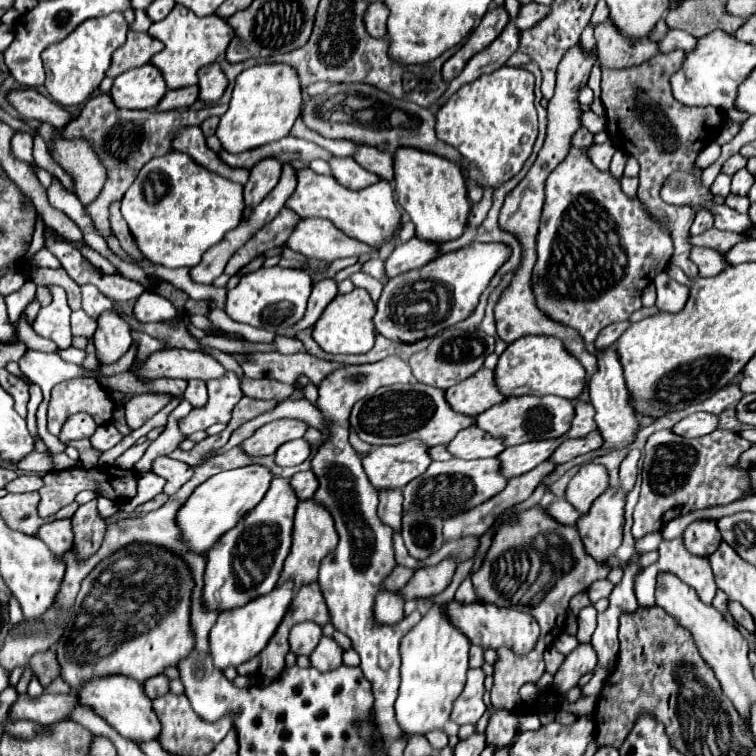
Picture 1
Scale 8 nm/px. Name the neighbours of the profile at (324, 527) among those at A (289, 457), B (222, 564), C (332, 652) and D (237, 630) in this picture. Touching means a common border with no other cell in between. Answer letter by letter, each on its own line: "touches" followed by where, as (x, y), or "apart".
A: apart
B: touches (290, 545)
C: apart
D: touches (287, 581)

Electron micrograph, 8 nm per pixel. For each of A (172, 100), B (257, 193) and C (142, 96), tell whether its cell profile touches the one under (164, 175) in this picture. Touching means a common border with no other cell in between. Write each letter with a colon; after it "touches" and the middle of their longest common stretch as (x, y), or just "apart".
A: apart
B: touches (243, 197)
C: apart

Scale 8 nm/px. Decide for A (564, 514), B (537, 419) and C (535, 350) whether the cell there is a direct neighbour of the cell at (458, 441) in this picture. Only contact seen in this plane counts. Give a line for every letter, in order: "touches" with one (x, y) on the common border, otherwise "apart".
A: apart
B: touches (490, 434)
C: apart

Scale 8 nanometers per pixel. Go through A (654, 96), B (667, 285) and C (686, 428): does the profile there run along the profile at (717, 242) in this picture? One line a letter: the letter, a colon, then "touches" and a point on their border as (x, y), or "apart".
A: touches (691, 242)
B: apart
C: apart

